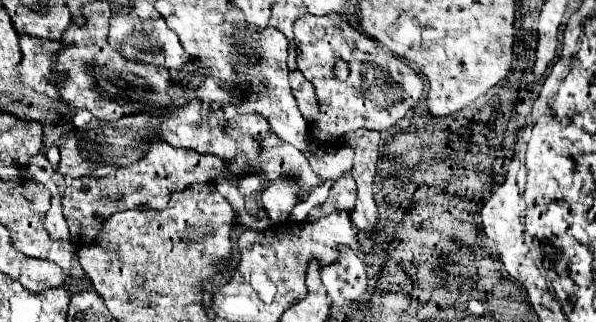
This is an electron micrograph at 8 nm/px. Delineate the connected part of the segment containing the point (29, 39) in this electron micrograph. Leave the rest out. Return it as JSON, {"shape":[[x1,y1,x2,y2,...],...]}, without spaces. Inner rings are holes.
{"shape":[[20,34,20,50,22,58,18,62,18,76,22,84,52,100,58,100,58,88,62,80,50,80,50,74,54,72,56,56,64,52,64,44,48,38]]}

